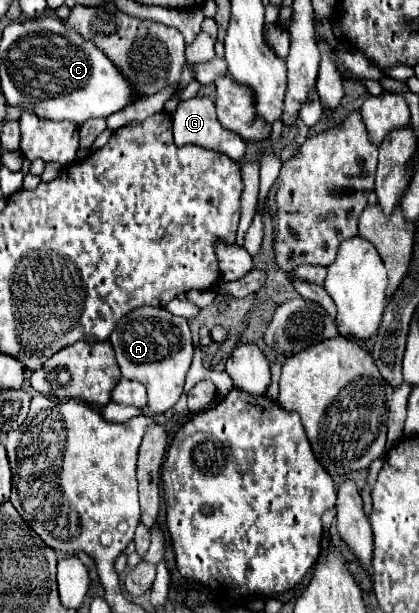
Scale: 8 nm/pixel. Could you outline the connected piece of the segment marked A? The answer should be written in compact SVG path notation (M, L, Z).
M135 308L117 322L109 342L115 350L121 374L129 380L141 382L147 388L149 410L153 414L167 412L183 392L185 374L193 358L191 332L187 320L169 314L165 308Z

